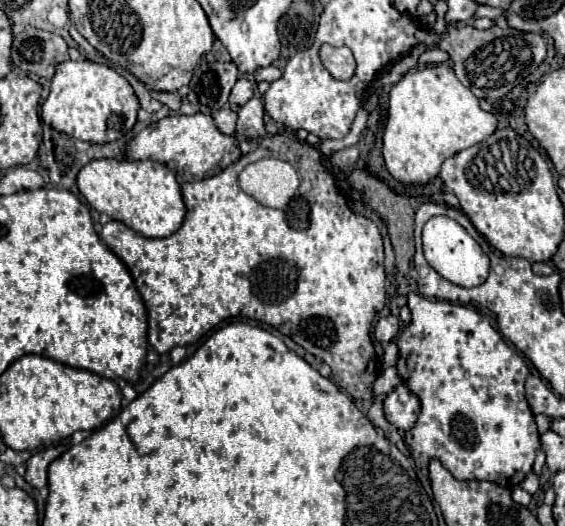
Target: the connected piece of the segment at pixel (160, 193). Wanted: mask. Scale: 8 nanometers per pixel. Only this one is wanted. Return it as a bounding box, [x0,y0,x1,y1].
[77,159,185,237]

